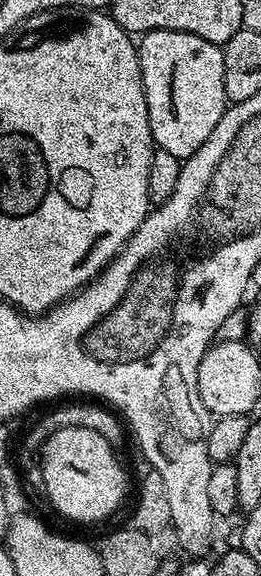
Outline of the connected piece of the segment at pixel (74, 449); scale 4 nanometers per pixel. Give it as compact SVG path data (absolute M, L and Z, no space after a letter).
M81 425L53 433L45 441L39 460L43 470L42 490L47 491L48 501L75 523L95 523L109 518L122 505L127 491L127 475L115 451L101 433Z

